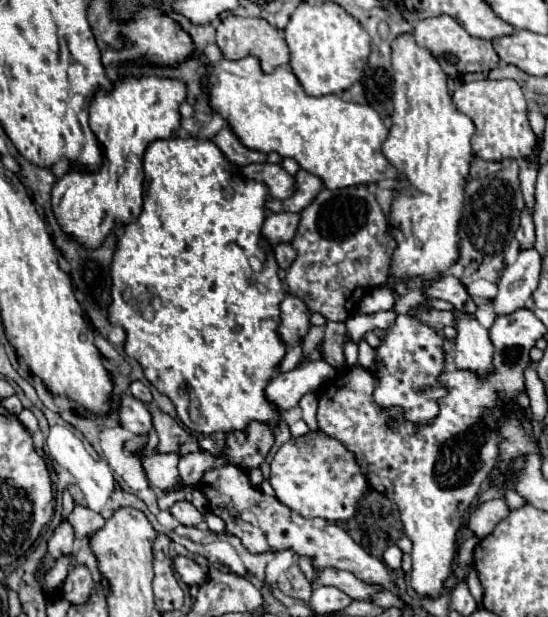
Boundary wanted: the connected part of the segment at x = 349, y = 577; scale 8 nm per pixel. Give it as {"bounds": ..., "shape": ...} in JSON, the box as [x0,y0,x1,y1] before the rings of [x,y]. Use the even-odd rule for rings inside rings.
{"bounds":[314,569,380,601],"shape":[[[322,569],[322,571],[316,571],[314,585],[334,585],[340,591],[344,591],[346,595],[350,595],[352,599],[358,599],[358,601],[370,601],[372,593],[380,591],[380,587],[364,583],[362,579],[358,579],[352,573],[342,571],[342,569]]]}

